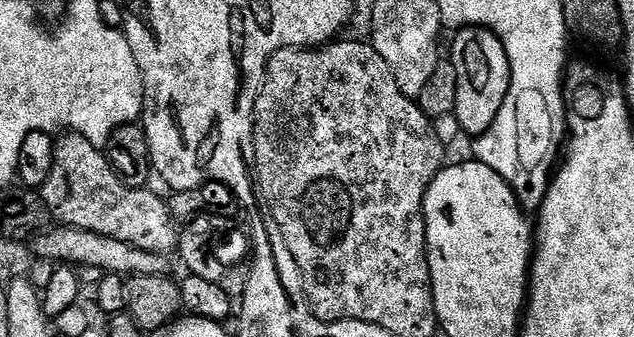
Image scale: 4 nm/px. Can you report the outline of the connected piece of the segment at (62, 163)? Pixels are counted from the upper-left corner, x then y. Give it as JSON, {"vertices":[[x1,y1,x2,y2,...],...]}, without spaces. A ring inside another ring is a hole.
{"vertices":[[83,138,76,142,77,147,56,148,51,177,39,189,50,216,66,227,78,227,135,249,168,256,179,238,179,227,173,222,168,202,145,187,128,187,117,176,102,148]]}

